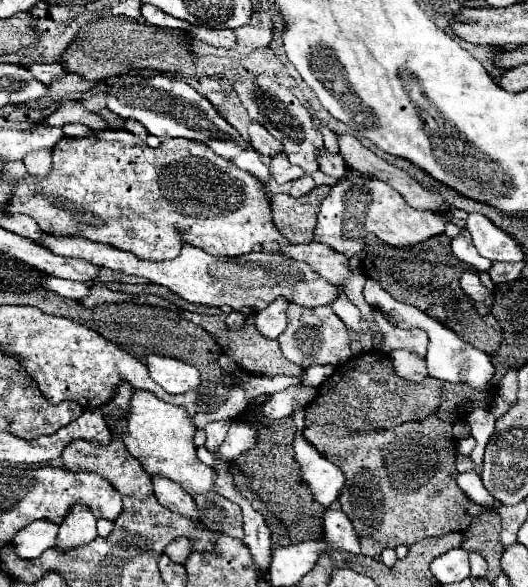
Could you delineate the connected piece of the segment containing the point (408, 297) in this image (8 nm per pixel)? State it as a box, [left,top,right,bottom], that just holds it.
[361,235,469,311]

